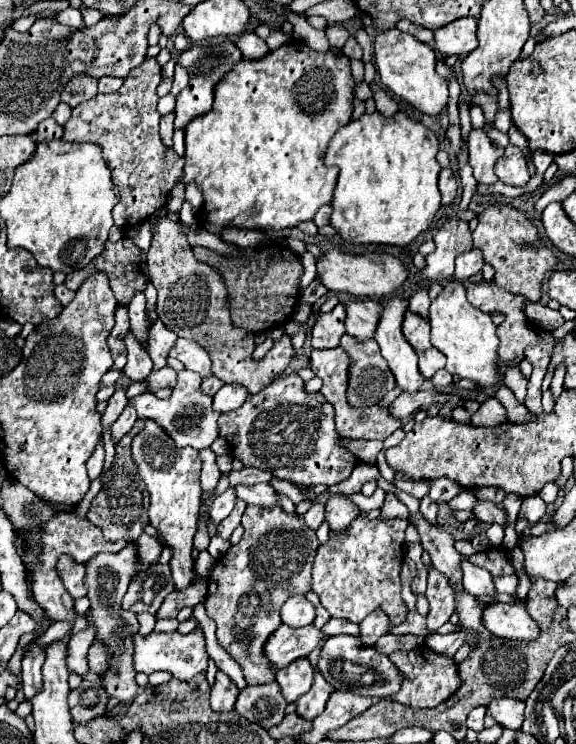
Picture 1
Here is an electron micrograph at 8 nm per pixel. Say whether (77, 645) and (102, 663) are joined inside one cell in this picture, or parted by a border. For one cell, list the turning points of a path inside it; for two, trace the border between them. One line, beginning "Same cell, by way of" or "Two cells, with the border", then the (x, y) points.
Two cells, with the border (90, 674), (89, 664), (87, 663), (87, 655), (90, 646), (94, 643), (94, 641)

